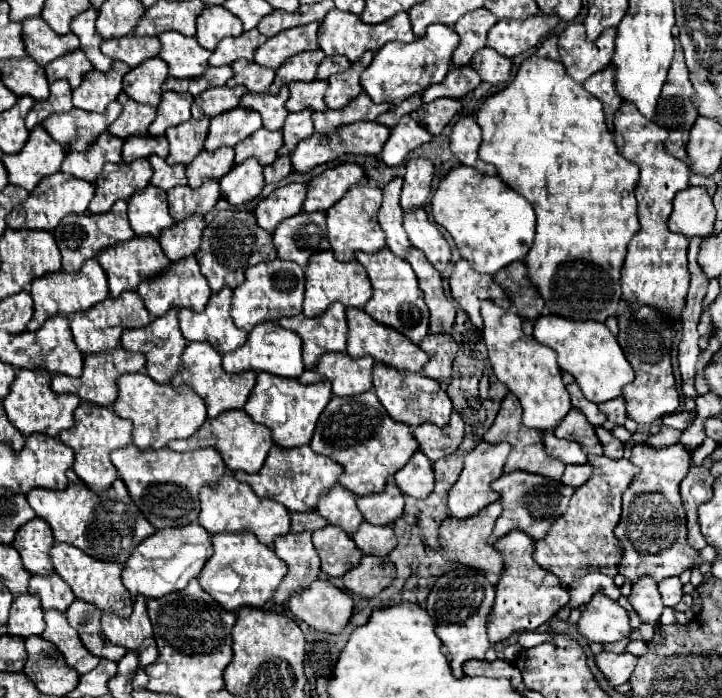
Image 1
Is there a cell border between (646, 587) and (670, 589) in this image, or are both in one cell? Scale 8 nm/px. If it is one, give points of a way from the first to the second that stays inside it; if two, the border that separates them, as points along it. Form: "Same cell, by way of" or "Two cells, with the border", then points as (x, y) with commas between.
Two cells, with the border (658, 583), (659, 592), (661, 593), (662, 603), (664, 603), (664, 607)

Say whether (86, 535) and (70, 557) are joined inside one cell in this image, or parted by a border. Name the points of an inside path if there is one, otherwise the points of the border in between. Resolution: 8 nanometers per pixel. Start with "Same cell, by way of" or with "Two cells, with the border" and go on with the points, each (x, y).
Two cells, with the border (56, 543), (70, 544), (85, 552), (86, 555), (103, 562), (124, 565)

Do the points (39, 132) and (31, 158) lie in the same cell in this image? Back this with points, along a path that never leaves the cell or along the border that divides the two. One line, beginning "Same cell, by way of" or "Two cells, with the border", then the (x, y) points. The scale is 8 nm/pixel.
Same cell, by way of (32, 153)

